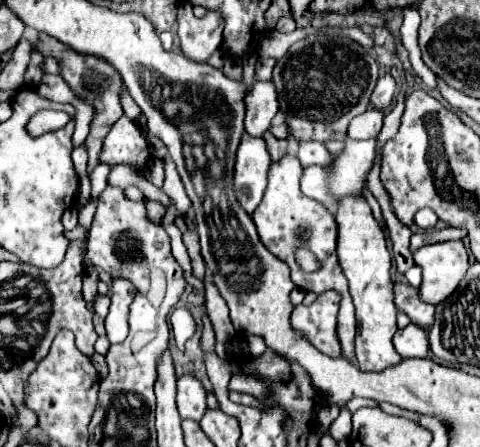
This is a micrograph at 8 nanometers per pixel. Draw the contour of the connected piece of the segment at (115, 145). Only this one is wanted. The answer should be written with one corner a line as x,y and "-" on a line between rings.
122,116
104,138
100,152
100,162
108,166
126,164
138,168
138,160
144,160
144,166
150,162
150,148
144,132
126,116

